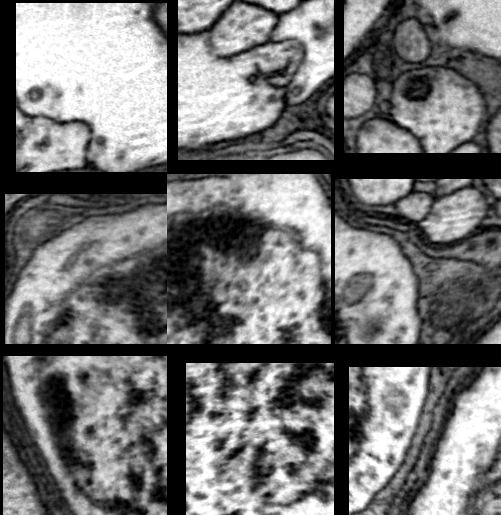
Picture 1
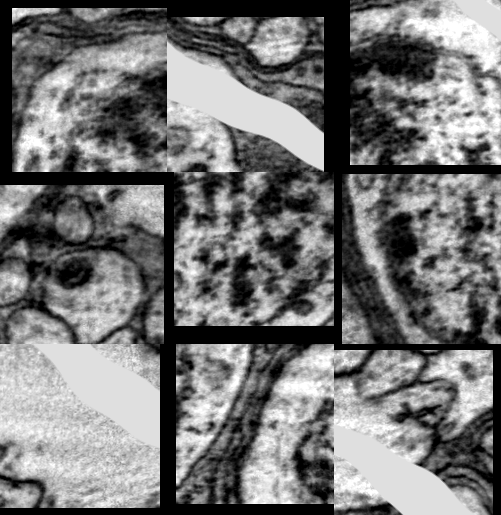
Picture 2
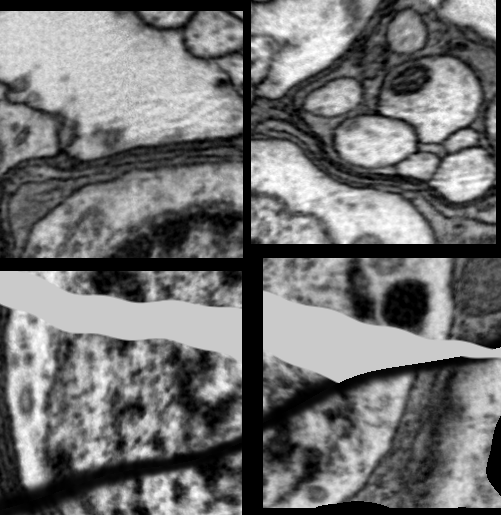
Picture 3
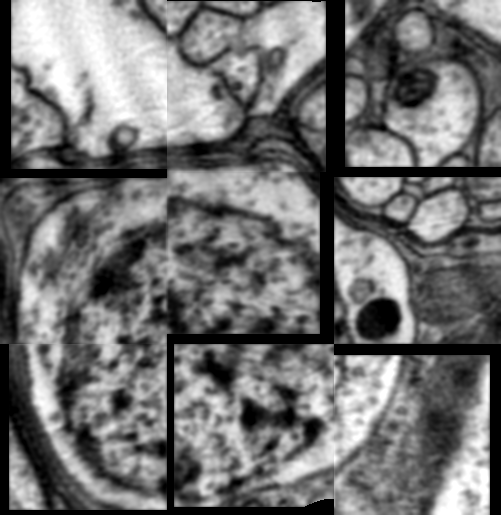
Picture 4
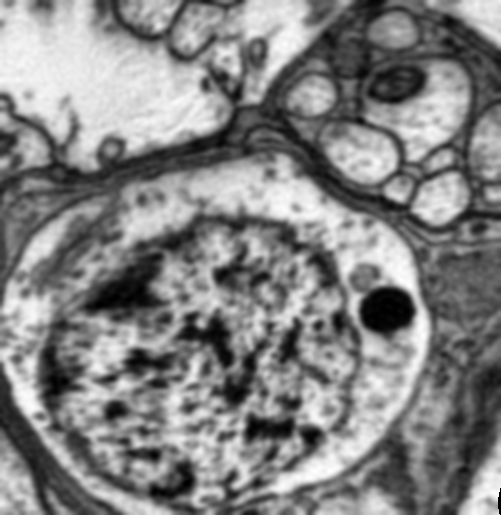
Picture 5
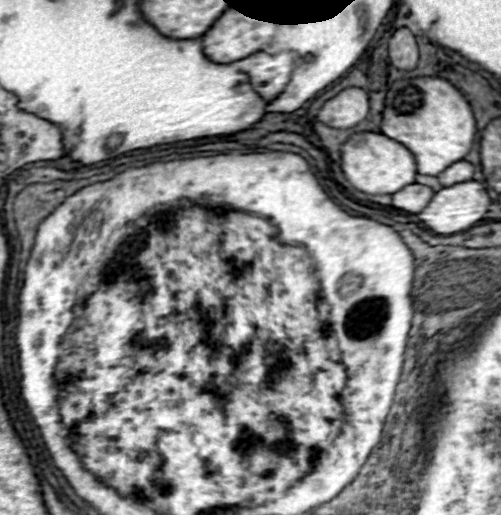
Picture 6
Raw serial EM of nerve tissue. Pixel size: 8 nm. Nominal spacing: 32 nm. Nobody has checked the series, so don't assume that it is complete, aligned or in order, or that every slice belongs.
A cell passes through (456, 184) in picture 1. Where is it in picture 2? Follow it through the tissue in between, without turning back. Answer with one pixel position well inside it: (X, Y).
(124, 340)

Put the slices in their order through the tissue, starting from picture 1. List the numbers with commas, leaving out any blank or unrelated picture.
1, 2, 3, 6, 4, 5

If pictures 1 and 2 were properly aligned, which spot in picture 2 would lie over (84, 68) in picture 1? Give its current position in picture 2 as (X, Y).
(47, 424)

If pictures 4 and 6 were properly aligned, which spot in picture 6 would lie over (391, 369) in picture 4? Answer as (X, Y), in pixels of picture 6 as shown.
(391, 362)

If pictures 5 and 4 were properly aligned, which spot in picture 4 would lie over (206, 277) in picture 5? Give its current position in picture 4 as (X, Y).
(167, 249)

